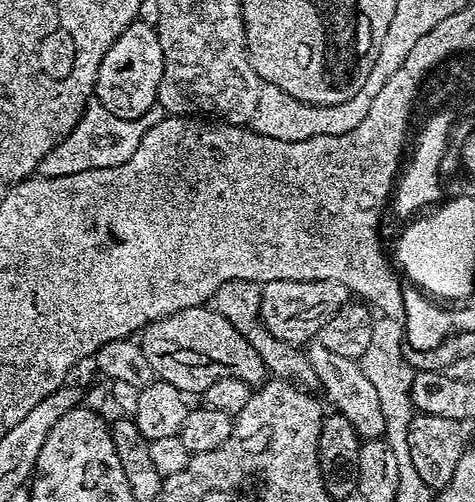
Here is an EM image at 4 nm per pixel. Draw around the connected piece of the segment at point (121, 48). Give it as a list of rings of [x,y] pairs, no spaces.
[[[139,21],[131,23],[106,49],[98,65],[95,102],[105,106],[110,113],[120,118],[136,118],[156,105],[156,90],[162,77],[162,45],[158,45],[155,26]]]

